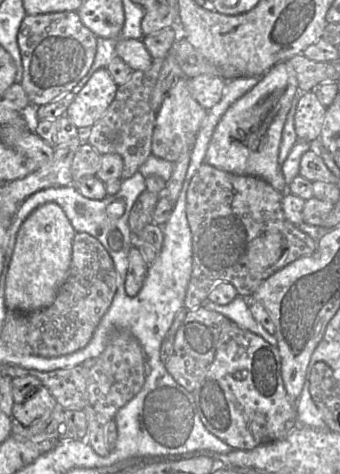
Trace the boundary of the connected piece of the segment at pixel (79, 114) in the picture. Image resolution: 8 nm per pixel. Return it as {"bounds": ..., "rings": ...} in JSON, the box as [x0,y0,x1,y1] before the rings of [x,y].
{"bounds":[65,68,118,131],"rings":[[[106,68],[97,70],[75,95],[65,116],[79,131],[87,131],[108,110],[117,89],[118,85]]]}

